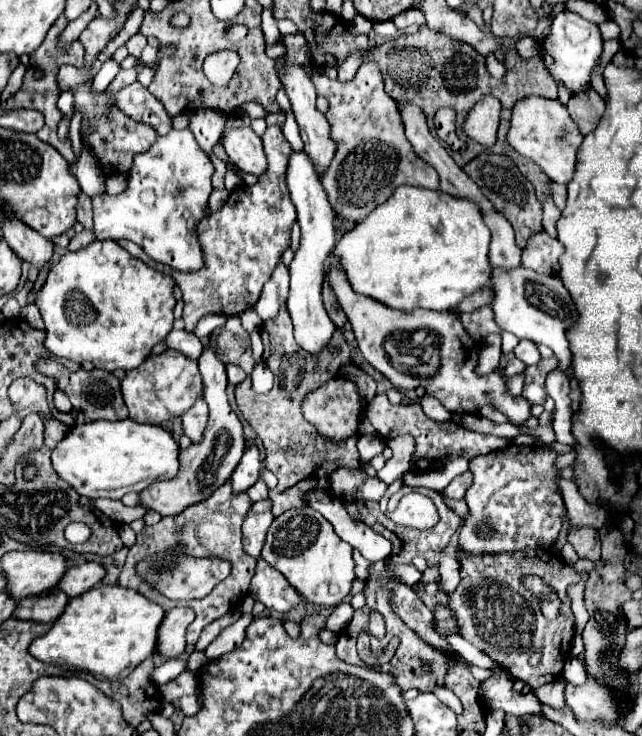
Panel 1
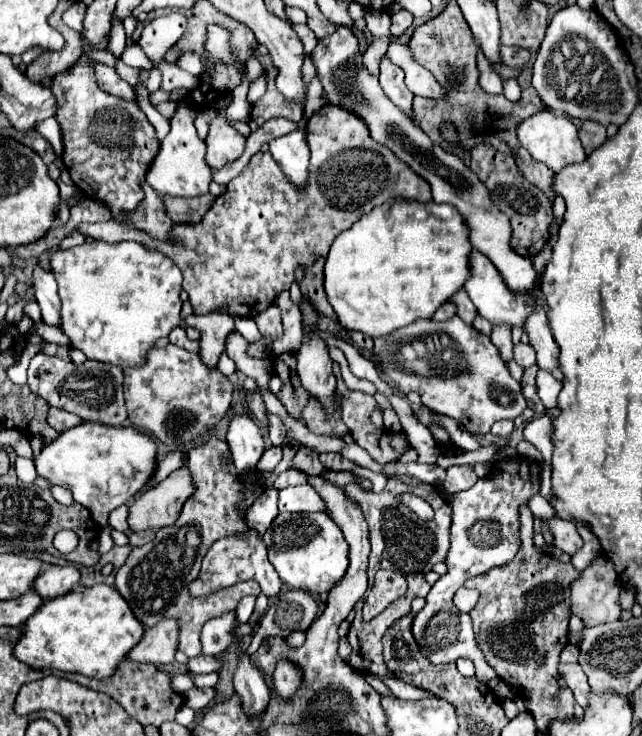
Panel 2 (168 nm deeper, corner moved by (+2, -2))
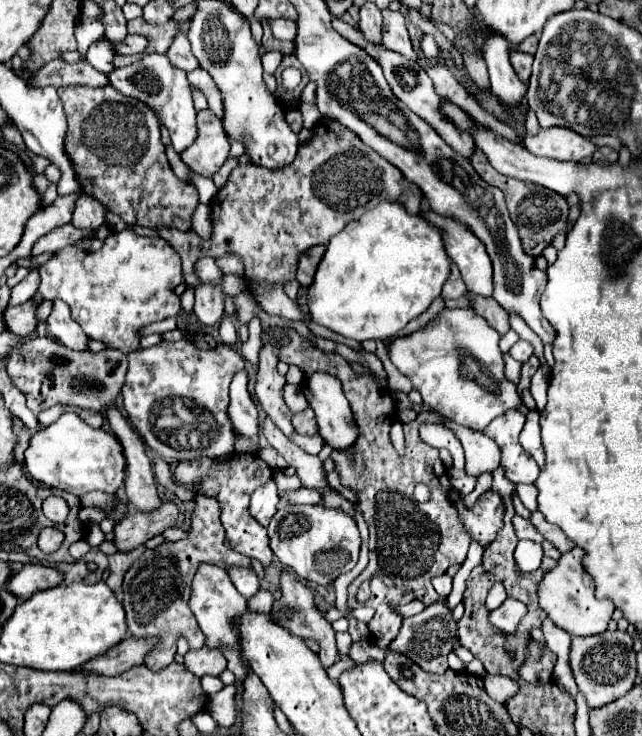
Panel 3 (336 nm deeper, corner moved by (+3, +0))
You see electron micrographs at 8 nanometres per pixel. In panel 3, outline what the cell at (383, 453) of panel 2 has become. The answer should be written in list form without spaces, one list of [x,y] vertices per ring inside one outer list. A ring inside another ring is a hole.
[[[269,327],[263,329],[261,333],[263,341],[273,341],[273,339],[281,341],[283,337],[287,337],[289,343],[277,347],[279,361],[297,365],[305,381],[315,371],[323,371],[339,377],[339,381],[343,383],[343,393],[353,409],[359,427],[357,445],[353,447],[351,453],[331,453],[329,457],[335,463],[335,471],[339,473],[341,485],[357,491],[359,509],[369,525],[369,565],[361,575],[391,573],[395,587],[401,591],[401,597],[397,601],[387,601],[387,603],[367,601],[367,605],[375,609],[375,617],[369,623],[371,637],[379,647],[387,649],[387,643],[391,643],[391,639],[397,635],[401,627],[401,617],[393,613],[391,607],[405,605],[413,599],[421,599],[425,605],[435,601],[445,601],[445,597],[437,595],[437,591],[433,589],[431,579],[443,575],[449,565],[463,563],[471,543],[471,535],[465,531],[455,505],[447,497],[451,485],[449,485],[447,469],[439,459],[439,451],[419,439],[421,423],[443,423],[445,417],[439,415],[437,411],[423,411],[415,421],[403,425],[405,455],[399,457],[399,453],[395,451],[389,439],[389,427],[395,419],[395,409],[397,409],[393,393],[379,387],[377,379],[373,379],[371,375],[355,373],[339,353],[325,353],[317,349],[311,341],[307,341],[293,329]],[[417,483],[425,483],[429,487],[431,491],[429,503],[415,501],[413,487]]]

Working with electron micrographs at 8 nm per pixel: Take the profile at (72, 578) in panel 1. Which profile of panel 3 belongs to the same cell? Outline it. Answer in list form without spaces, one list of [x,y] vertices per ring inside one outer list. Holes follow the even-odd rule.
[[[27,563],[21,565],[21,569],[15,569],[7,579],[7,591],[11,591],[19,599],[31,597],[35,591],[51,589],[55,585],[63,583],[63,575],[57,569],[43,567],[39,563]]]

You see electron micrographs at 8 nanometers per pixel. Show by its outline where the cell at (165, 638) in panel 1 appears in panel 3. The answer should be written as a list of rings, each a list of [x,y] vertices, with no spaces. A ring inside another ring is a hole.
[[[133,635],[121,643],[117,643],[115,647],[111,647],[105,655],[99,655],[87,663],[83,663],[83,667],[79,667],[77,671],[85,671],[91,675],[119,675],[127,669],[131,669],[133,665],[143,663],[147,651],[151,651],[155,647],[155,641],[149,639],[135,639]]]

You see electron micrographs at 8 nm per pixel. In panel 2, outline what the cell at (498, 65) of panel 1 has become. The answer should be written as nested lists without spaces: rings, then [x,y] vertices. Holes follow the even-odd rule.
[[[504,79],[502,85],[504,85],[504,97],[506,99],[510,99],[510,101],[518,101],[520,99],[520,87],[518,87],[516,79]]]

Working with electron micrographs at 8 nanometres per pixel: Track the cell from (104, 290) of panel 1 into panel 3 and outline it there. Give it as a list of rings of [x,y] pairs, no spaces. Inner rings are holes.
[[[131,231],[111,233],[101,251],[77,251],[77,247],[69,245],[57,251],[39,271],[41,285],[37,291],[45,300],[63,299],[89,339],[103,341],[123,353],[139,347],[139,327],[175,317],[181,311],[181,303],[173,291],[183,283],[181,257],[159,237],[139,237]]]

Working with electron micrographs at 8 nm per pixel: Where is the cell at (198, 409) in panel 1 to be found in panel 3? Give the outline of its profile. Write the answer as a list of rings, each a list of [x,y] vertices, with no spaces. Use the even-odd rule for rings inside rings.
[[[205,495],[195,497],[195,513],[191,517],[191,531],[187,539],[179,543],[163,543],[157,549],[147,549],[127,571],[123,581],[123,607],[127,613],[129,633],[139,639],[159,639],[157,647],[151,649],[145,657],[145,667],[151,671],[161,671],[173,663],[177,637],[183,635],[190,643],[190,649],[200,649],[205,645],[205,635],[201,633],[195,615],[187,607],[187,599],[191,595],[191,579],[195,575],[195,567],[199,563],[215,563],[219,567],[227,565],[245,565],[251,567],[249,557],[231,551],[223,545],[225,529],[221,525],[221,509],[215,499],[207,499]]]

